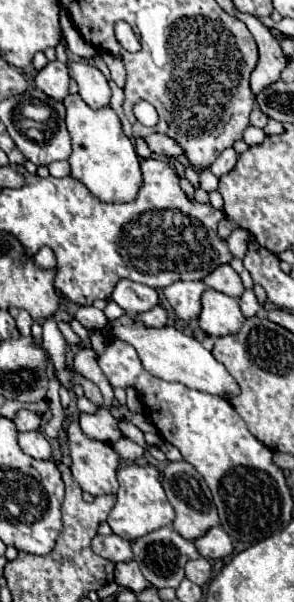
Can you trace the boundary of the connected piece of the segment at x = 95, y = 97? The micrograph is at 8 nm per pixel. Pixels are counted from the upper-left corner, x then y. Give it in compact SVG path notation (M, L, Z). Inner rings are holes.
M73 62L69 64L71 76L79 84L79 96L85 100L91 108L105 108L111 100L111 88L107 84L107 78L87 62Z

